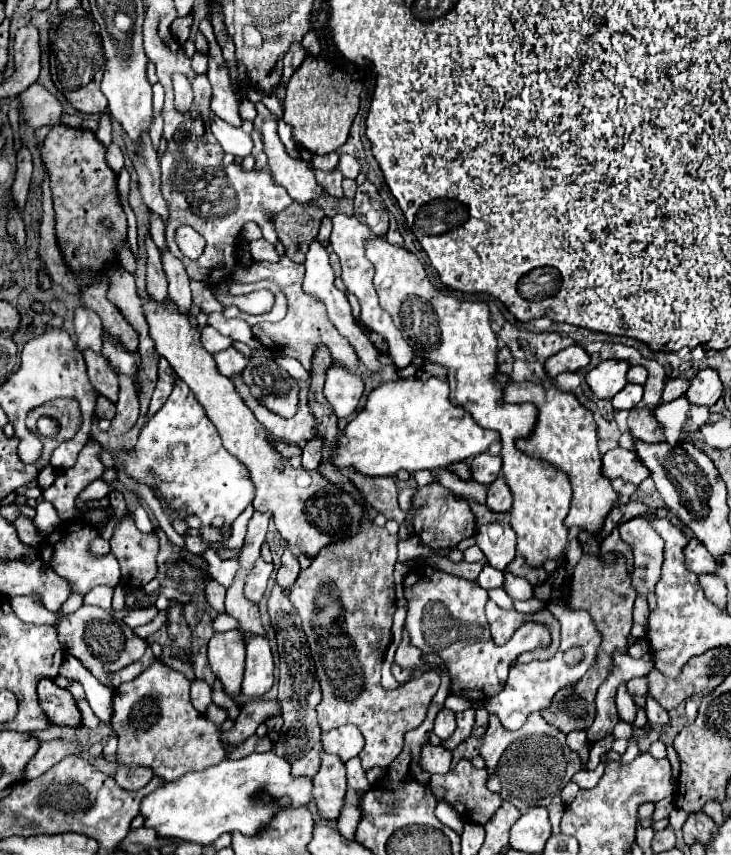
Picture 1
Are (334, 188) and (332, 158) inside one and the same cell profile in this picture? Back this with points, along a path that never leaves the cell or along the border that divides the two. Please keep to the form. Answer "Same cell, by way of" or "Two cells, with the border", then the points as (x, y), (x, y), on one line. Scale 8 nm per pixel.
Two cells, with the border (314, 169), (324, 170), (324, 172), (331, 172), (336, 166), (338, 166)

